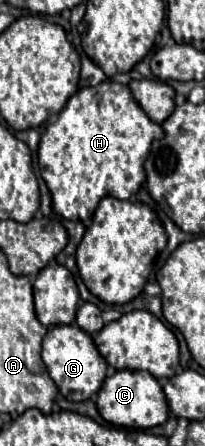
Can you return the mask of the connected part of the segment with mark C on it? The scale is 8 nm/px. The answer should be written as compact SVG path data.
M117 371L115 375L107 377L103 387L97 393L97 411L101 417L117 427L133 427L135 429L149 429L155 425L163 425L169 417L167 399L159 385L159 381L147 371Z

